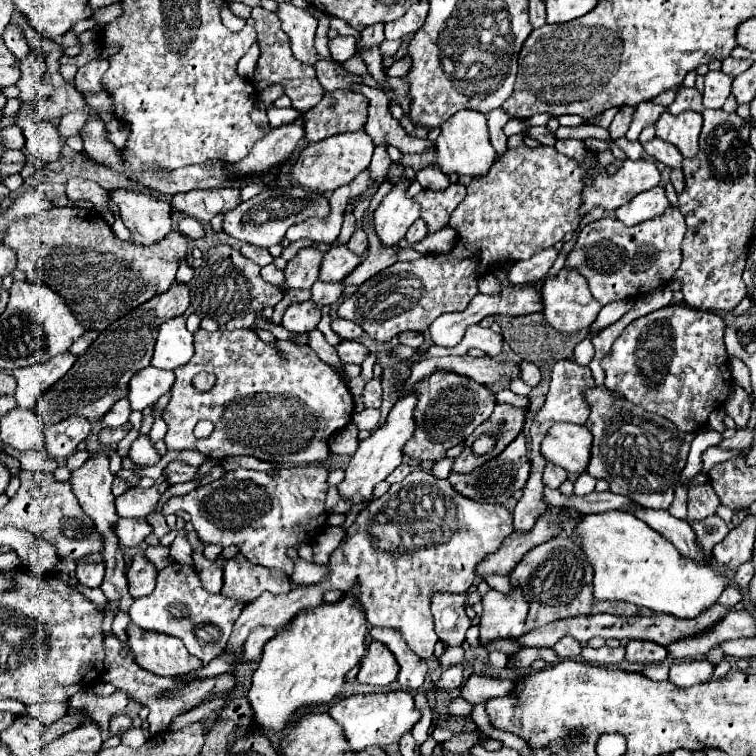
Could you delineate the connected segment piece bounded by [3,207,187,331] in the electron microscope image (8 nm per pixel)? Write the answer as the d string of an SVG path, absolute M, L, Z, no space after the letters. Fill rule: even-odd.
M79 207L49 209L29 221L17 221L17 225L11 225L7 229L3 237L3 245L15 251L17 269L21 269L27 275L29 283L49 285L69 305L75 319L85 329L93 329L93 331L103 331L105 327L121 319L125 313L129 313L143 301L169 289L169 285L175 283L177 261L185 259L187 253L187 239L179 231L171 231L165 239L155 241L151 245L133 245L129 241L121 241L97 211L79 209Z

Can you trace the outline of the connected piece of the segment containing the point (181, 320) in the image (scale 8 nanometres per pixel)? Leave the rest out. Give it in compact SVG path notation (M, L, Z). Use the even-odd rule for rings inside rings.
M175 317L159 327L151 365L159 369L175 369L193 357L193 335L185 327L185 317Z

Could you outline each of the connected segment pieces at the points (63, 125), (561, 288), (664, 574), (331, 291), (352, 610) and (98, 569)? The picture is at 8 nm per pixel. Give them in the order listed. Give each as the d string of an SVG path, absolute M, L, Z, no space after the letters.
M95 109L81 111L81 113L67 113L67 115L63 115L61 121L59 121L59 135L63 135L65 139L67 139L69 135L77 135L77 133L81 131L81 125L85 123L85 117L87 117L89 113L97 115Z
M563 269L557 277L551 277L545 281L545 287L541 289L543 295L543 315L549 325L553 325L561 333L577 333L583 329L589 329L595 321L597 313L601 311L601 303L593 299L585 285L585 277L581 277L577 271Z
M617 509L585 515L577 523L573 539L581 545L589 565L593 567L595 599L627 601L655 613L689 619L697 617L705 607L711 607L725 589L725 577L721 573L713 567L685 559L671 541L629 511Z
M315 281L311 287L311 301L321 309L325 305L333 305L339 301L343 295L343 285L341 283L323 283Z
M353 587L349 593L343 593L343 597L335 603L323 601L315 609L305 609L265 643L259 667L253 673L253 685L249 689L249 703L255 713L255 725L259 725L261 729L283 729L283 725L297 709L305 705L329 703L339 693L345 681L345 673L355 667L365 655L365 639L369 633L367 615L359 607L357 591L359 589Z
M85 559L77 561L77 579L85 587L101 587L105 575L105 565L103 563L91 563Z

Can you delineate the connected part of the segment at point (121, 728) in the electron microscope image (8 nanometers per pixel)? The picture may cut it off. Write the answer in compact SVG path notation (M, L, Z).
M119 715L111 719L111 735L123 735L127 729L131 729L131 717L129 715Z

